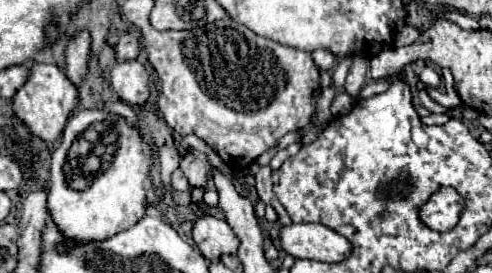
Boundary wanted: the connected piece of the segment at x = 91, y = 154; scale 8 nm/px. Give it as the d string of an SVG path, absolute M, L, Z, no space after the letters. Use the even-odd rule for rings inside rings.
M77 110L63 132L61 146L51 156L51 184L47 196L49 218L69 242L101 242L145 216L143 180L151 160L143 154L141 134L121 116L99 110ZM99 124L99 130L89 130Z

